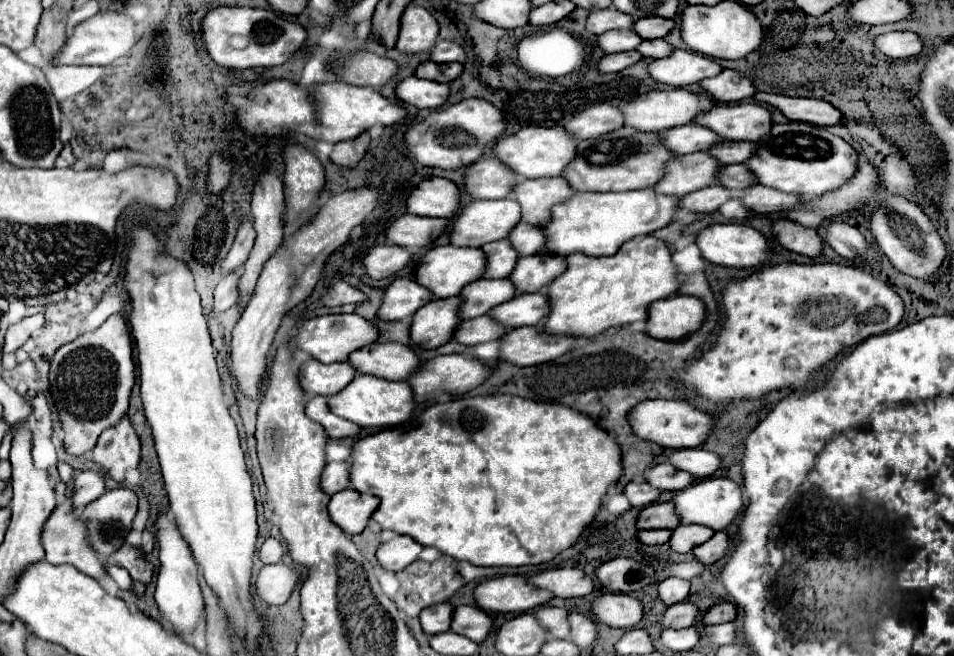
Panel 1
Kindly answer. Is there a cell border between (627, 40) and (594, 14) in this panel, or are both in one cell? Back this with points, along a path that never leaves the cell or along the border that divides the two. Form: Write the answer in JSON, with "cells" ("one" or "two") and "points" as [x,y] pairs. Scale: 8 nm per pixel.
{"cells":"two","points":[[594,38],[596,36],[599,36],[601,33],[606,33],[610,30],[632,28]]}

